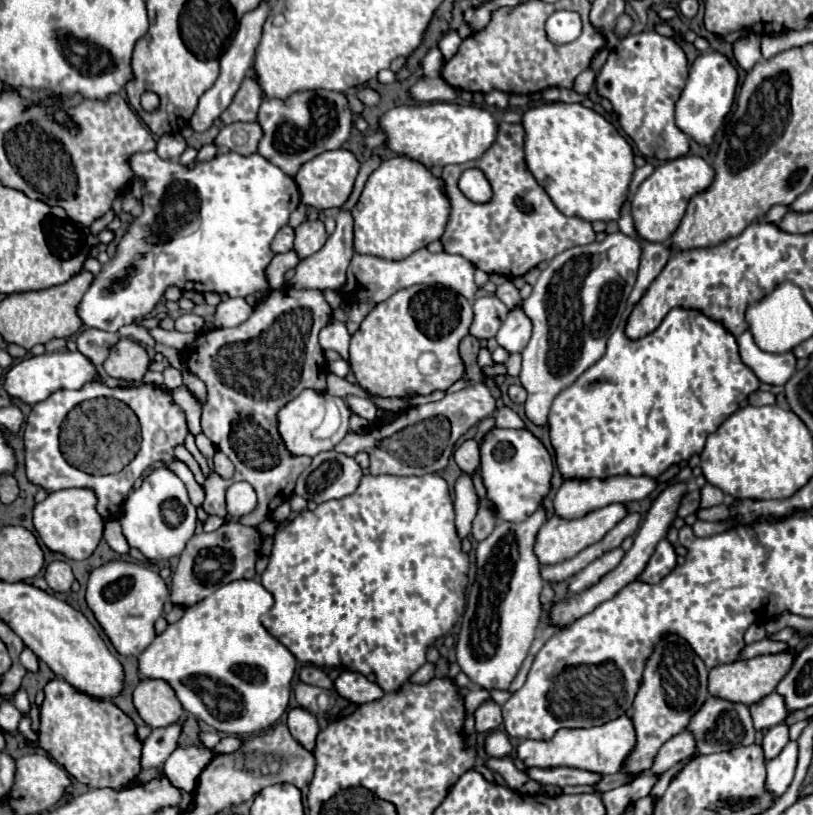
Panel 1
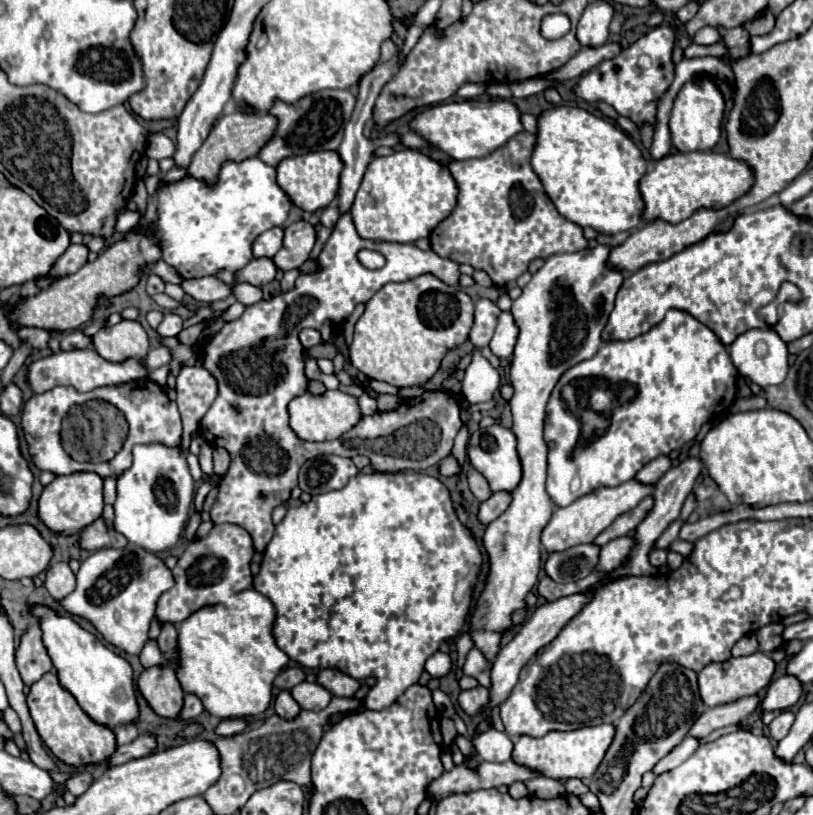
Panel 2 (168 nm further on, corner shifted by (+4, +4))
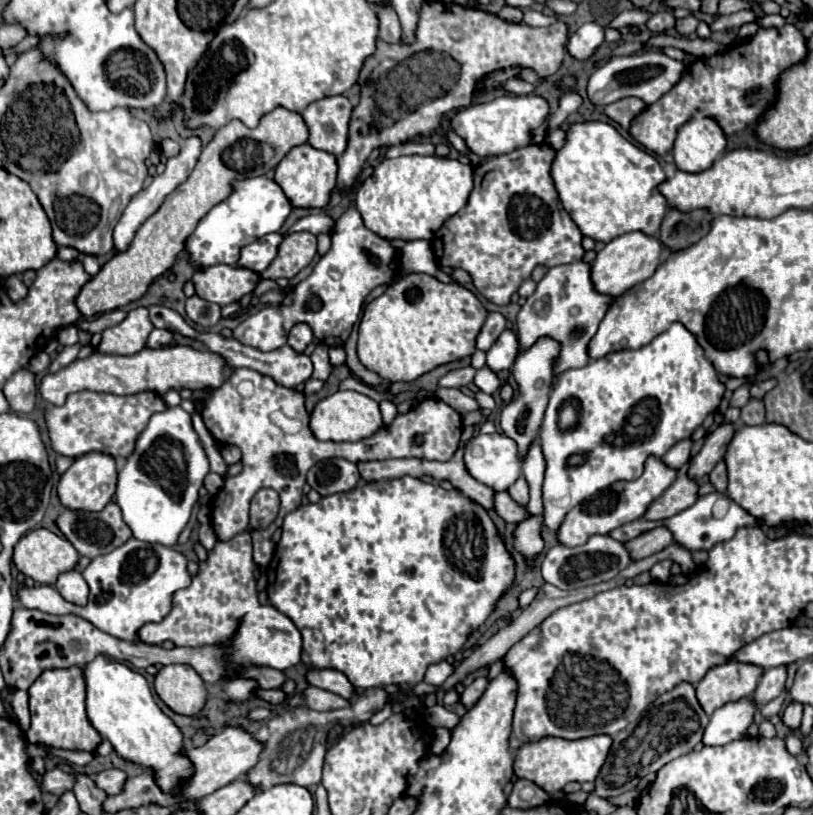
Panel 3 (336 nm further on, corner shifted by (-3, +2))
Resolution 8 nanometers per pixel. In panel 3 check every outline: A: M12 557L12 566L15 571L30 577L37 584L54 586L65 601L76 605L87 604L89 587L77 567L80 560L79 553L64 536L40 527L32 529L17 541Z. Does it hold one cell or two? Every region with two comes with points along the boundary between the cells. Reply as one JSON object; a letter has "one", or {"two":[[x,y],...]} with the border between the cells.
{"A":{"two":[[77,567],[63,571],[57,577],[54,585]]}}

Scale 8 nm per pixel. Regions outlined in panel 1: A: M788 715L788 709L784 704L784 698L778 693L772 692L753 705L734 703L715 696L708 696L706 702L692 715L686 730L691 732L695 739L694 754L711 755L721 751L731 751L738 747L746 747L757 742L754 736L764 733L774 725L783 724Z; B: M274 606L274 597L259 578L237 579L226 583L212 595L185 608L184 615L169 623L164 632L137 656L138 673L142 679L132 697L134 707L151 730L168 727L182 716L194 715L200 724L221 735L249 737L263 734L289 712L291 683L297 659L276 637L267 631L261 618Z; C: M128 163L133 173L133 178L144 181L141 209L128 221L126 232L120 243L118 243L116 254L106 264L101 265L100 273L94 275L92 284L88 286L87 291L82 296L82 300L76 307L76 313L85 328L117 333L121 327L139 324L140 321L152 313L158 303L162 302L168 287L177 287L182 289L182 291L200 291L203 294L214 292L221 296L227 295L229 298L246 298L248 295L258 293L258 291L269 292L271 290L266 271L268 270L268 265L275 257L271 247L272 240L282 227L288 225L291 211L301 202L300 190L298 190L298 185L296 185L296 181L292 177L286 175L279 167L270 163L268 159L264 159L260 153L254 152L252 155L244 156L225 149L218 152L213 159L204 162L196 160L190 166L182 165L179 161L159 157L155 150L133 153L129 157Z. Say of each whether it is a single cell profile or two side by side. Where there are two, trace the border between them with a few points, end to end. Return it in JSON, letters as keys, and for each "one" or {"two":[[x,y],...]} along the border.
{"A":{"two":[[749,706],[748,710],[752,726],[759,733]]},"B":{"two":[[142,679],[163,679],[173,690],[186,714]]},"C":"one"}

